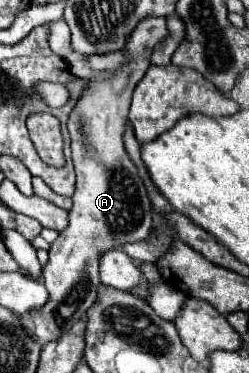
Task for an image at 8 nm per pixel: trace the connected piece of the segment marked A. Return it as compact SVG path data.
M165 17L143 19L125 45L131 55L129 63L121 71L113 73L111 79L93 81L69 117L77 189L73 193L73 207L69 209L69 225L51 245L49 263L41 271L43 283L49 291L49 303L45 303L41 311L29 313L35 335L45 343L61 337L97 301L101 255L121 249L125 243L143 241L151 233L151 201L137 167L123 147L123 133L127 127L133 89L149 69L149 51L167 37L169 29L165 25Z

